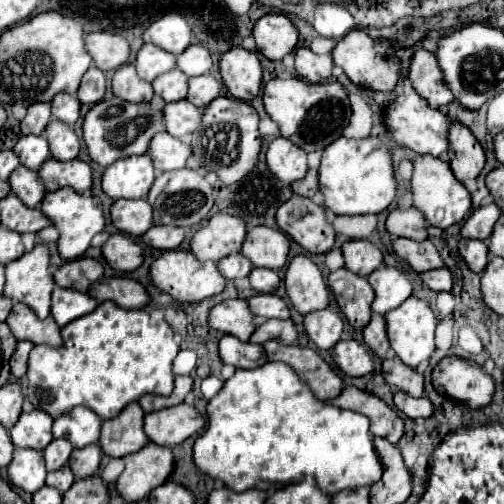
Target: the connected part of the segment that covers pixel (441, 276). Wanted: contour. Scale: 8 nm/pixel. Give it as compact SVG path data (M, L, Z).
M438 267L426 273L420 273L420 279L424 281L424 285L428 285L432 291L450 291L452 289L452 275L446 267Z

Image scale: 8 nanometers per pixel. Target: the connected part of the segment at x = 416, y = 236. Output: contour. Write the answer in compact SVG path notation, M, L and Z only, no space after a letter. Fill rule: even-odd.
M410 207L404 211L394 209L394 211L390 211L390 215L386 219L386 231L392 237L406 237L412 241L428 239L424 225L426 225L426 219L416 207Z

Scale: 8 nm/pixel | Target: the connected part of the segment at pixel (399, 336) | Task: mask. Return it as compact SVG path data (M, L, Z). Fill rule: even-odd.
M410 297L406 299L400 307L392 309L390 313L384 315L386 327L388 327L388 341L394 353L400 357L400 361L408 367L418 367L422 361L430 359L434 353L434 329L436 329L436 315L434 311L420 299Z

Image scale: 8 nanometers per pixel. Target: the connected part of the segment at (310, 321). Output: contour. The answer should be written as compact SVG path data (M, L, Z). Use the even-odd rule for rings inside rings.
M330 307L316 311L316 313L308 313L304 317L306 335L314 341L314 345L318 349L324 349L324 351L332 349L340 341L342 327L344 327L344 323L342 323L340 313L332 311Z

